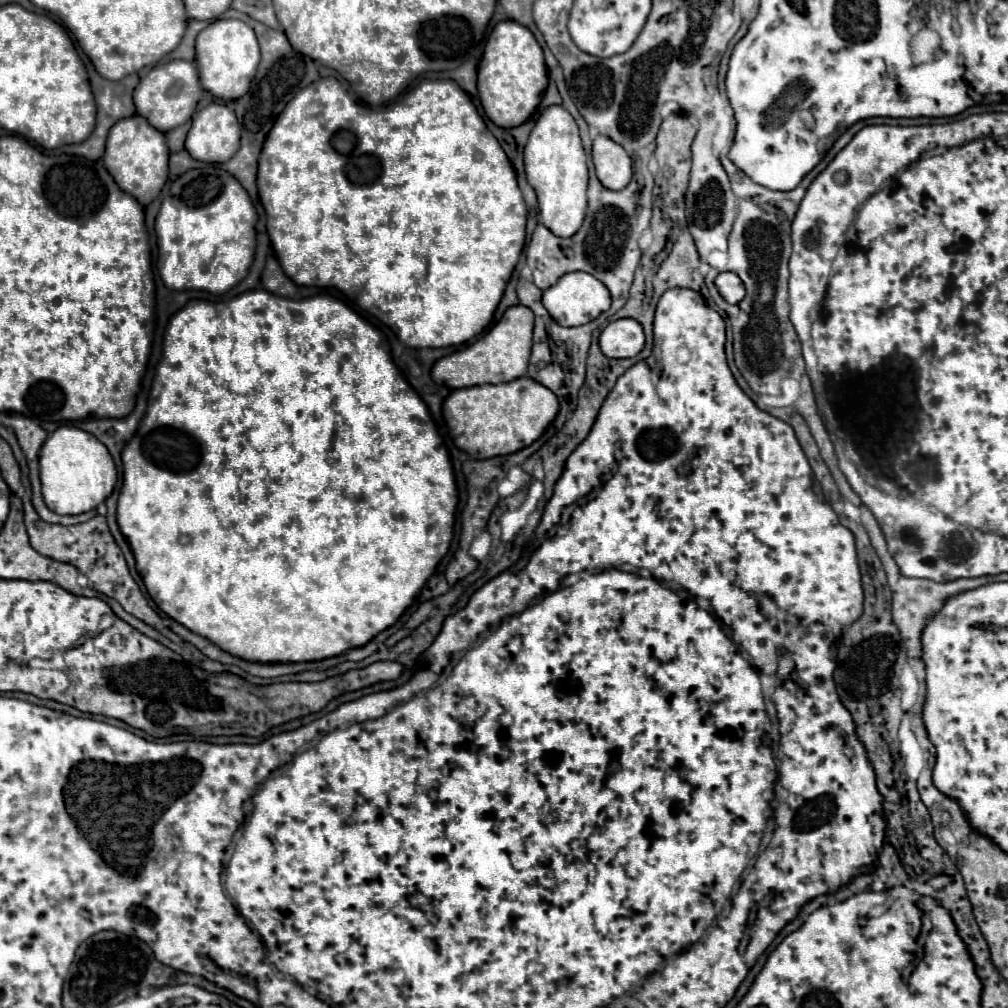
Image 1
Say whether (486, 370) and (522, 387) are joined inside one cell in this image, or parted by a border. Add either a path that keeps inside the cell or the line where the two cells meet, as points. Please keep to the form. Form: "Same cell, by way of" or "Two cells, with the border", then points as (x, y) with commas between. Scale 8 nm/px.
Two cells, with the border (451, 390), (485, 384), (502, 384), (527, 376)

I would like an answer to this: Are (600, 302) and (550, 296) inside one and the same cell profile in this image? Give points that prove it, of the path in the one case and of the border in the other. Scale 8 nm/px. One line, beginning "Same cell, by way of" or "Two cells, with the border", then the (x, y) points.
Same cell, by way of (582, 289)

